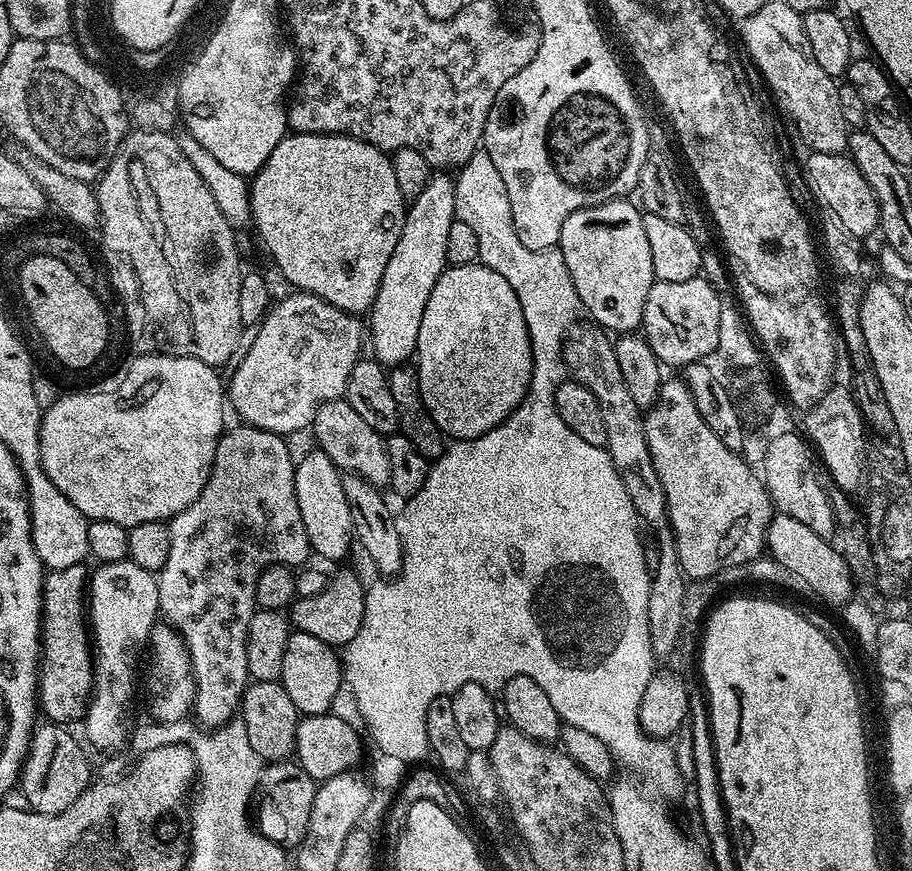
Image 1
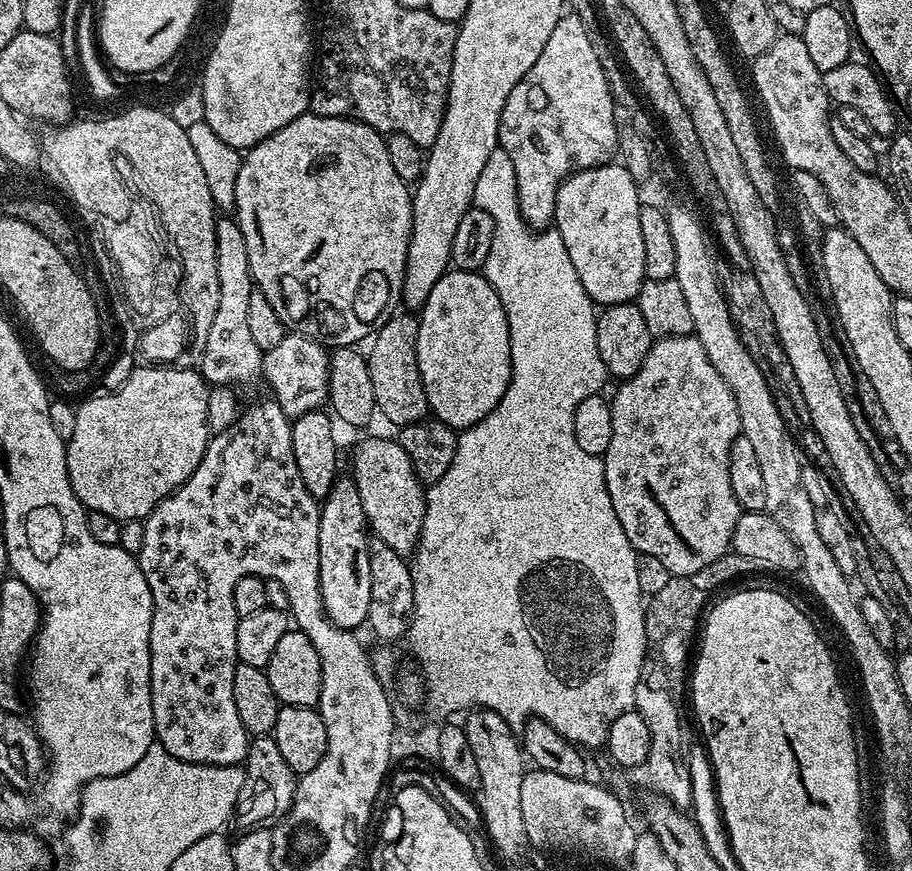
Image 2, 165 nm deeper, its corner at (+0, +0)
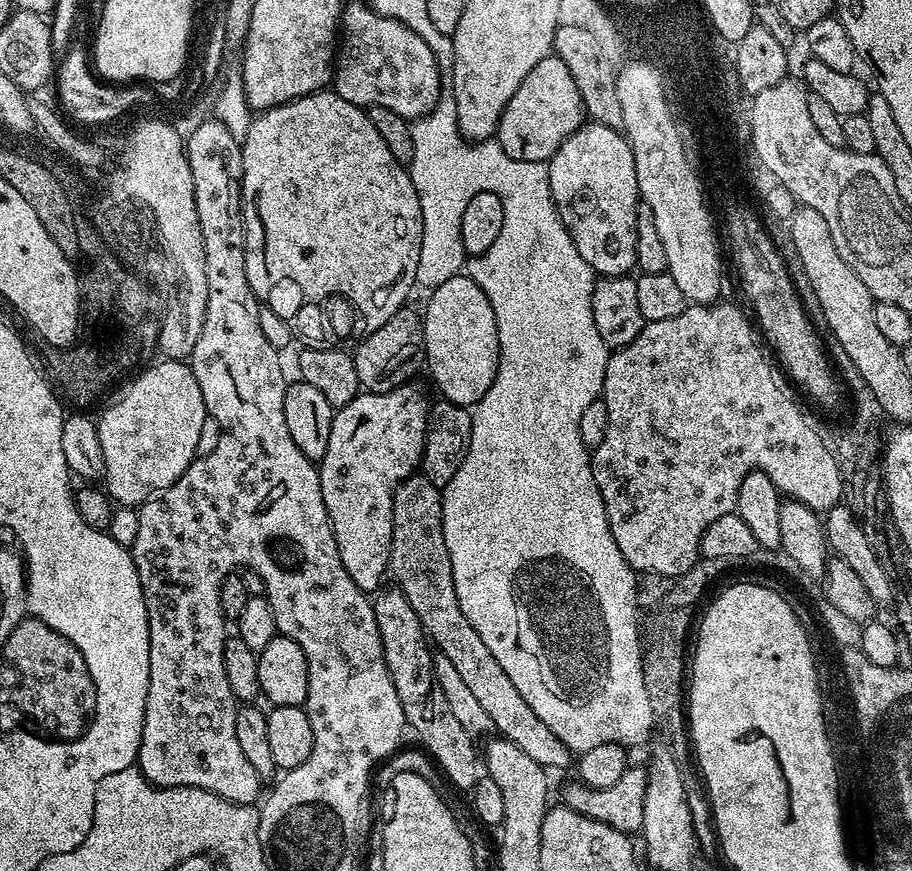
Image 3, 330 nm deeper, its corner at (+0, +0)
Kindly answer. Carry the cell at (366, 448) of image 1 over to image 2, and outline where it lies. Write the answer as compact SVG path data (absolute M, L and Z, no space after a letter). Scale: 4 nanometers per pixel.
M372 436L362 441L352 456L350 475L358 486L358 498L362 498L362 510L368 519L371 535L386 542L386 546L399 556L411 557L420 540L426 514L426 488L418 474L414 474L414 466L406 450L402 450L399 439L383 440L380 436Z

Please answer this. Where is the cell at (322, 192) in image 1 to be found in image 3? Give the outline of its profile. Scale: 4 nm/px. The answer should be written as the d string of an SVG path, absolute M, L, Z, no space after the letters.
M321 90L319 92L311 92L297 100L291 100L285 104L279 104L273 108L268 108L265 112L259 113L253 119L252 124L248 127L248 133L244 135L242 141L242 178L240 179L240 194L244 202L244 261L246 262L246 278L250 282L250 286L254 290L256 299L261 305L274 310L274 314L278 314L278 318L282 318L290 326L293 337L297 341L303 342L309 348L339 348L343 349L344 344L351 345L353 342L359 342L365 336L374 334L374 330L378 330L378 326L382 326L391 318L391 316L402 307L405 307L408 295L411 294L412 288L417 287L416 275L418 274L418 254L422 250L422 206L418 206L418 194L414 190L414 182L408 177L408 170L405 165L400 164L394 158L394 154L390 154L390 150L383 140L382 134L378 134L378 130L374 126L374 122L370 122L367 111L360 108L357 104L346 102L346 98L342 98L334 90Z

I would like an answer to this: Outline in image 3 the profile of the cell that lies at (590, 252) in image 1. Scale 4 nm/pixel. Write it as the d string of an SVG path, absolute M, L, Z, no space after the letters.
M588 122L570 134L566 142L547 161L550 190L578 254L586 258L597 277L626 276L636 268L636 208L641 204L638 178L634 170L634 154L623 131L605 124Z

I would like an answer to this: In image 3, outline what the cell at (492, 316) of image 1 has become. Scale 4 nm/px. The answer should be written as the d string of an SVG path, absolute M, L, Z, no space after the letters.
M466 274L431 289L428 305L422 308L426 372L432 375L445 400L475 406L496 377L500 361L498 322L490 298Z

